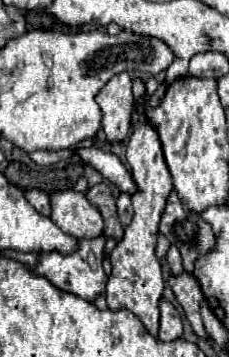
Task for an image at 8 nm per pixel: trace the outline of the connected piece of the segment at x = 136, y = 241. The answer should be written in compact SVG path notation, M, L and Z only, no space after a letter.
M137 111L133 113L133 123L135 123L135 131L127 145L127 163L131 167L133 181L137 185L137 191L131 195L135 215L133 215L133 221L125 227L123 239L111 251L113 271L107 281L105 299L107 299L107 305L111 311L129 309L145 325L145 329L157 339L163 275L161 275L161 263L155 255L155 245L157 245L157 235L159 235L159 231L157 231L159 219L165 211L165 203L173 189L173 183L171 183L169 169L165 165L161 143L159 143L155 129L151 125L145 125L143 115Z

